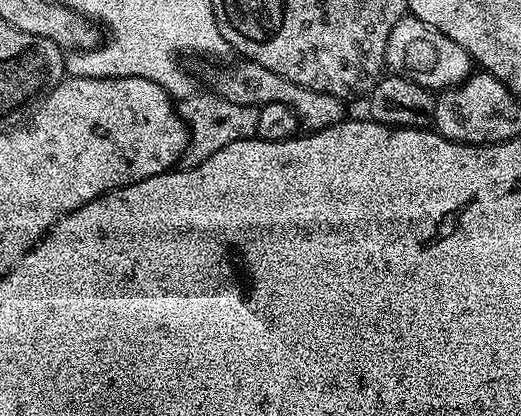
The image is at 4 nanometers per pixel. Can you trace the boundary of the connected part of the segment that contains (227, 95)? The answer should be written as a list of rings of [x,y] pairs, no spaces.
[[[240,62],[237,68],[228,68],[224,73],[218,73],[216,78],[214,92],[215,95],[221,96],[223,100],[253,106],[285,104],[300,119],[301,125],[308,130],[329,128],[332,124],[339,124],[346,116],[346,112],[344,112],[345,101],[339,100],[337,96],[303,88],[251,62]]]

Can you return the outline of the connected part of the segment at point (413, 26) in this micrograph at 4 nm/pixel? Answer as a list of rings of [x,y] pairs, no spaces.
[[[411,14],[403,16],[394,26],[384,63],[391,75],[405,76],[410,82],[429,90],[453,88],[455,84],[463,84],[474,72],[474,61],[469,52]]]

